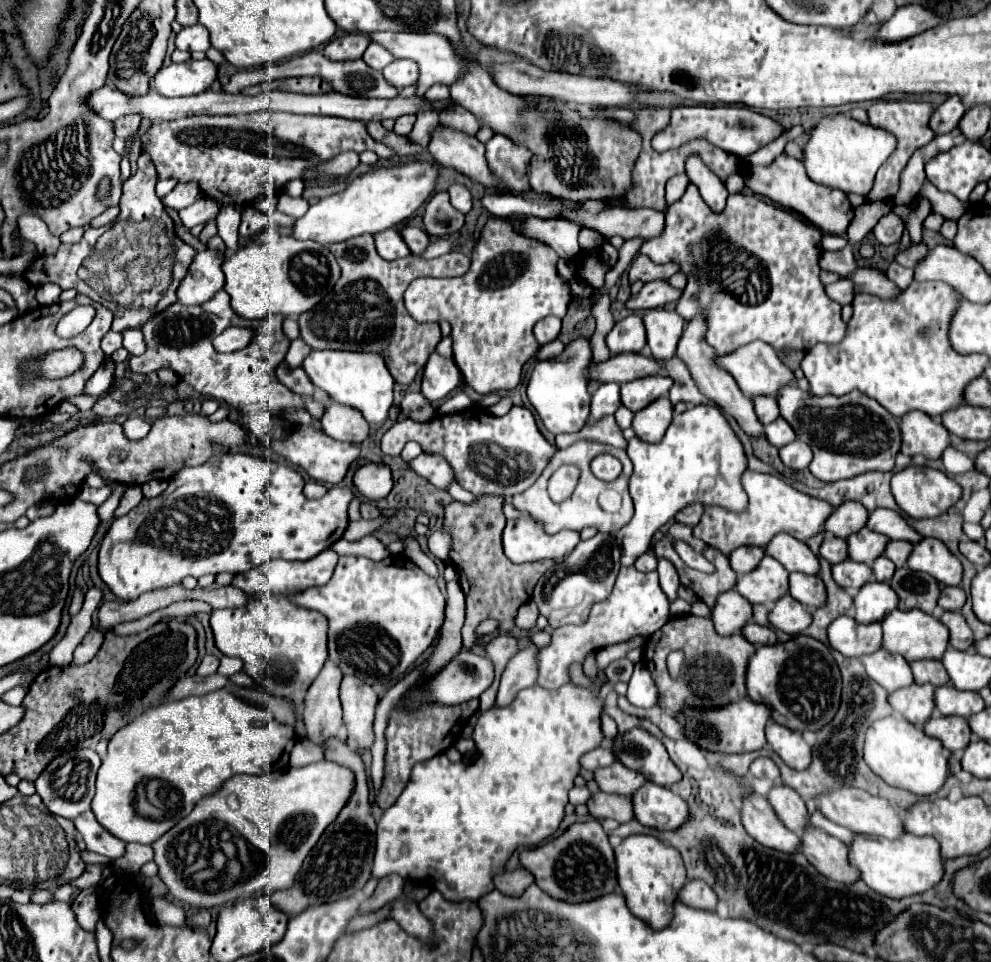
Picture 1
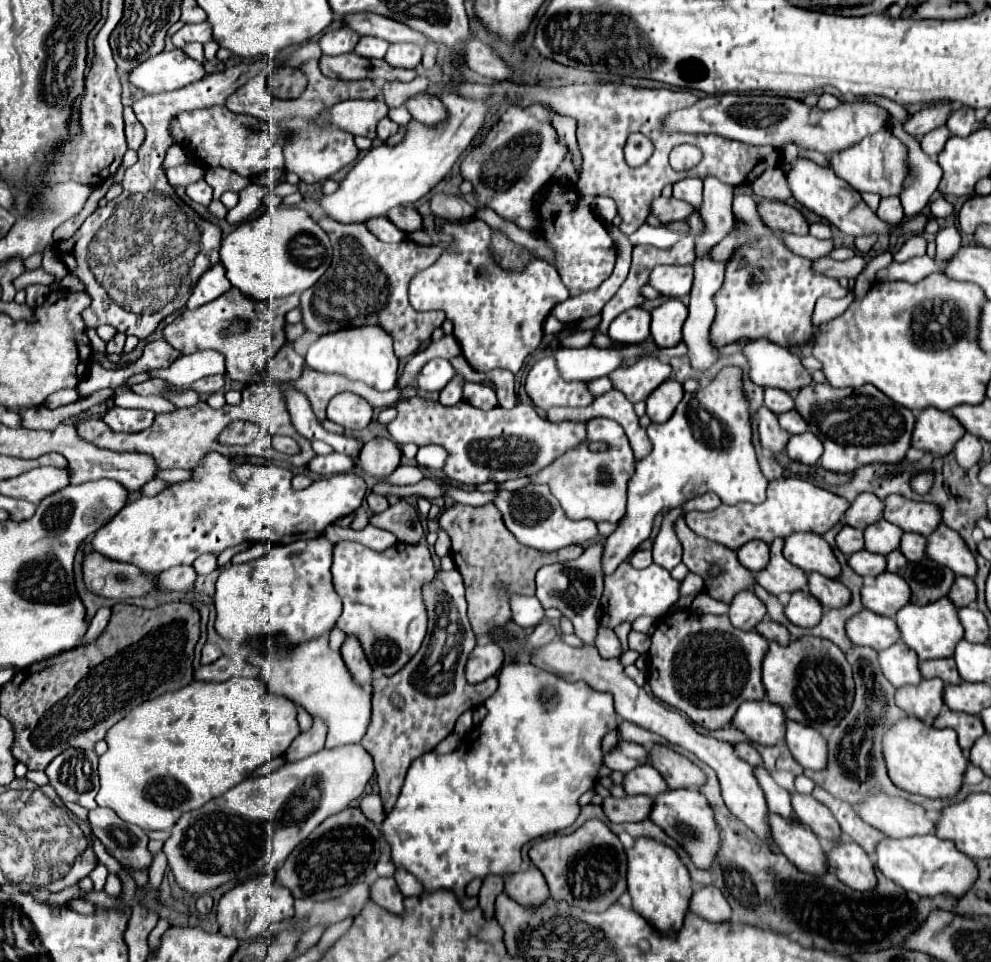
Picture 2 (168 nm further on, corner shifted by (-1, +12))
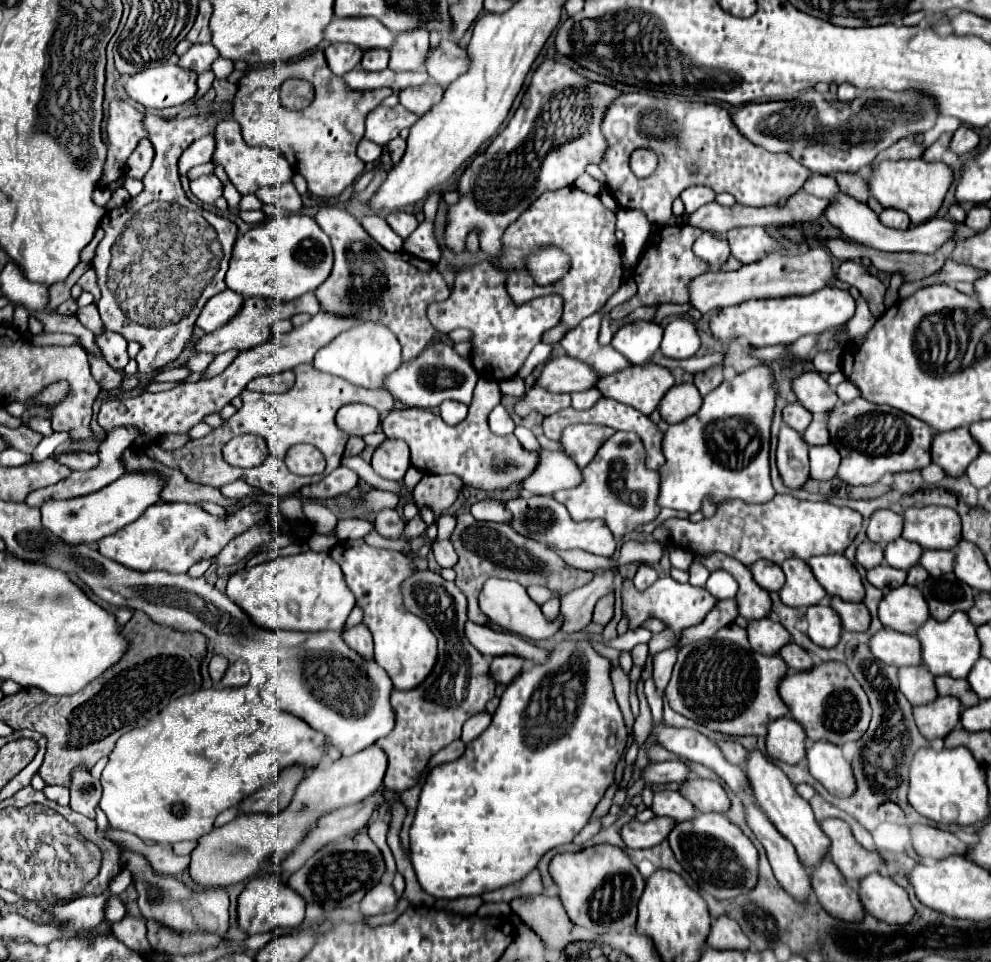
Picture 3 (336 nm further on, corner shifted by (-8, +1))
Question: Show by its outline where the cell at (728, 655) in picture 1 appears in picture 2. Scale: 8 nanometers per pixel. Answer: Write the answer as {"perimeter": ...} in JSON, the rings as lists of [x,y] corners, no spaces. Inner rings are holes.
{"perimeter":[[[677,610],[659,618],[657,628],[651,636],[649,648],[649,686],[661,702],[685,712],[695,724],[705,728],[727,726],[733,718],[737,706],[745,700],[765,698],[765,688],[761,682],[761,660],[767,652],[769,642],[755,630],[745,632],[731,626],[729,616],[713,614],[693,614],[689,610]]]}

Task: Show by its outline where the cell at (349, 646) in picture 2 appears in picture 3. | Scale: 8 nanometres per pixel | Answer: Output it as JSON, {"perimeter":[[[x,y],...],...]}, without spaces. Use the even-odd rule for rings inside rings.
{"perimeter":[[[358,623],[350,629],[342,631],[342,639],[354,649],[358,651],[364,659],[372,659],[374,651],[372,651],[372,635],[368,631],[368,627],[364,627],[364,623]]]}

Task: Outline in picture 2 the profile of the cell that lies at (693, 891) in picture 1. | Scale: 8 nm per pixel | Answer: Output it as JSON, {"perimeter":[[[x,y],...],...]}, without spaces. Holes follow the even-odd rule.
{"perimeter":[[[713,884],[693,892],[689,910],[711,922],[725,922],[731,918],[731,908],[729,908],[725,896]]]}

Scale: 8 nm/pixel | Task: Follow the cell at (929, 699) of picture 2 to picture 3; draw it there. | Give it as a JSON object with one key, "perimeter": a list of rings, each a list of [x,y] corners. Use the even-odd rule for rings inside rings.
{"perimeter":[[[938,697],[934,703],[914,707],[914,719],[920,733],[932,741],[936,737],[946,737],[960,721],[962,705],[956,697]]]}

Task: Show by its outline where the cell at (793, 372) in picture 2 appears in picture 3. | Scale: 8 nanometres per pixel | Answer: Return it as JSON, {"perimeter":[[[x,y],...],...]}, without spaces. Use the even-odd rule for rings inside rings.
{"perimeter":[[[816,371],[802,373],[798,379],[794,379],[792,387],[798,401],[812,413],[828,415],[828,411],[832,411],[832,407],[838,405],[836,391]]]}

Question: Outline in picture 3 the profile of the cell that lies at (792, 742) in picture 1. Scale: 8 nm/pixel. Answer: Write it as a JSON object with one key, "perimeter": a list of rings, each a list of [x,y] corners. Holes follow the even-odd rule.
{"perimeter":[[[812,743],[806,751],[808,769],[834,797],[848,797],[856,791],[850,761],[844,759],[842,749],[834,743]]]}

